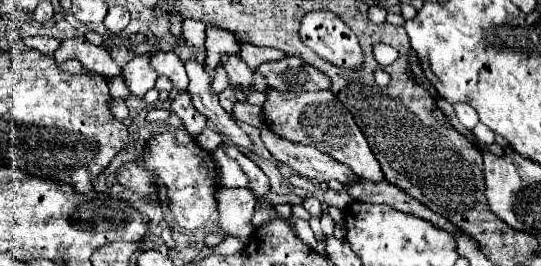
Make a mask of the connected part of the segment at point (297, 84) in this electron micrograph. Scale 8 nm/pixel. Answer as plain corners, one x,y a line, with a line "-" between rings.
285,57
279,61
261,63
255,69
259,75
267,79
267,87
275,87
279,91
317,91
329,89
331,81
327,75
319,73
315,67
303,63
299,57

